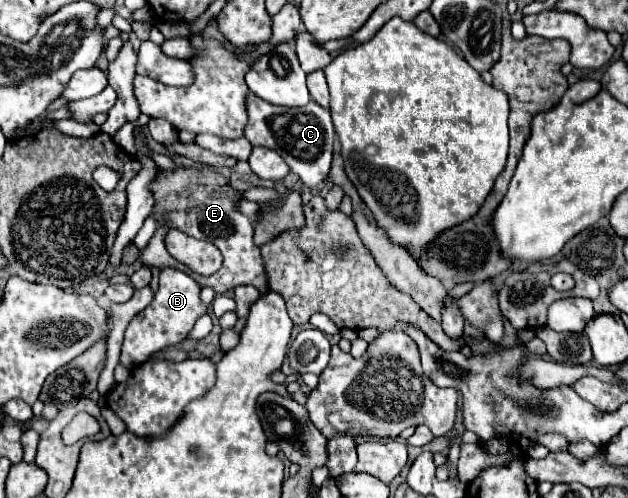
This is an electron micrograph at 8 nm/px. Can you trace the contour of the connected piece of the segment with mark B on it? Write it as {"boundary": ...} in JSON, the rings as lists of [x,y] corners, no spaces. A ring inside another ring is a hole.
{"boundary":[[[162,268],[154,300],[146,306],[146,310],[138,312],[138,316],[134,316],[126,328],[120,364],[126,368],[136,368],[142,362],[146,362],[152,354],[182,342],[190,334],[194,322],[204,312],[206,312],[206,304],[202,304],[202,300],[200,300],[198,282],[182,270]]]}

